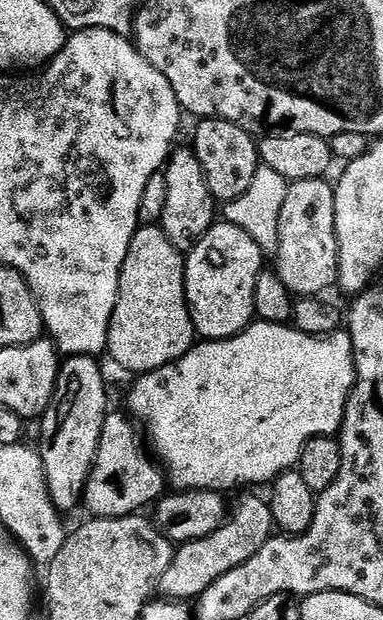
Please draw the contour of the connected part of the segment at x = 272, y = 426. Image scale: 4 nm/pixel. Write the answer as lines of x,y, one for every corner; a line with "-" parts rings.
252,321
243,333
232,338
223,338
220,342
200,341
192,346
190,352
181,356
176,362
157,368
148,374
140,374
134,379
135,387
127,398
126,409
130,417
141,427
145,435
146,445
150,453
154,455
160,466
163,467
164,475
176,491
185,490
218,490
228,492
234,486
247,486
243,488
259,488
262,482
274,483
275,479
288,470
298,467
299,457
309,444
311,438
330,438
338,435
343,426
343,417
347,401
351,395
351,389
355,387
355,353
351,343
351,335
347,332
336,332
328,338
314,338
308,334
296,330
294,325
278,326
268,322

